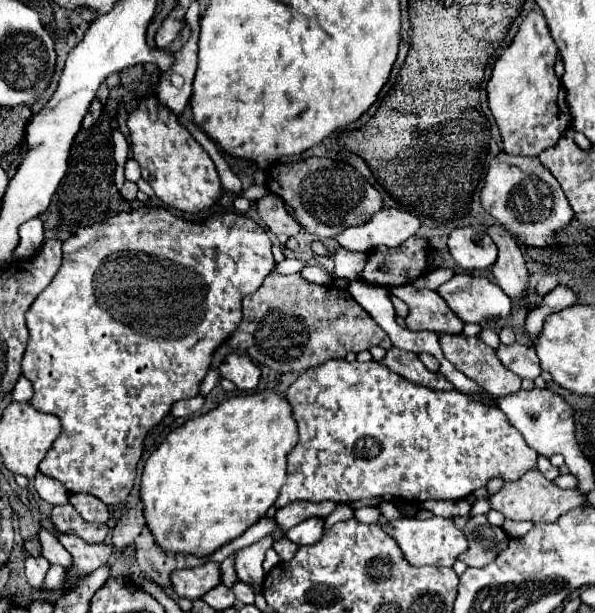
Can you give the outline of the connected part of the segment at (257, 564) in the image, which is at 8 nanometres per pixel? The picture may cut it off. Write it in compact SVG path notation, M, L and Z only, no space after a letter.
M264 538L260 542L236 552L234 568L236 568L236 574L242 582L246 582L250 586L260 586L262 584L262 580L264 580L262 562L264 562L264 554L272 546L272 542L274 542L272 538Z

